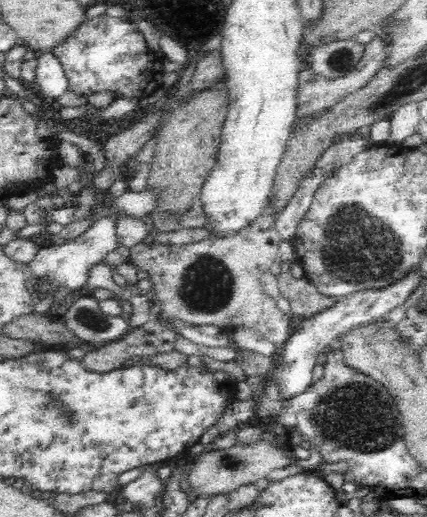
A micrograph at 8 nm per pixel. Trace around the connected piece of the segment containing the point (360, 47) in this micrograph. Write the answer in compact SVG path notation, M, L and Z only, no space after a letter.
M332 40L326 44L316 44L308 50L310 68L328 80L344 78L352 68L360 62L364 52L364 44L352 40Z

